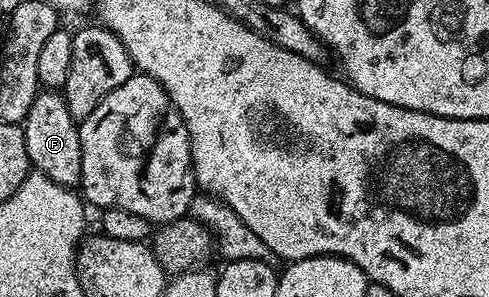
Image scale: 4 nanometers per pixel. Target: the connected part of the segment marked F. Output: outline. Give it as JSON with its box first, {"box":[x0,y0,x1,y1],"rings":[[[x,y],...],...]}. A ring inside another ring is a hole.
{"box":[23,90,82,189],"rings":[[[40,90],[26,114],[23,125],[28,163],[54,182],[75,189],[82,174],[82,146],[78,122],[70,114],[63,95],[56,90]]]}

